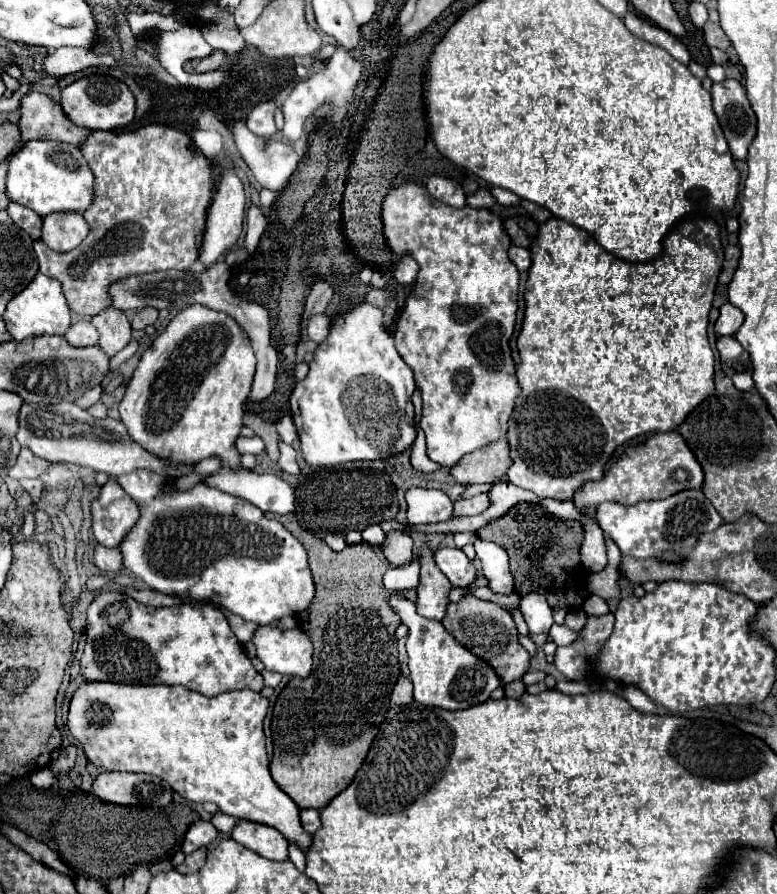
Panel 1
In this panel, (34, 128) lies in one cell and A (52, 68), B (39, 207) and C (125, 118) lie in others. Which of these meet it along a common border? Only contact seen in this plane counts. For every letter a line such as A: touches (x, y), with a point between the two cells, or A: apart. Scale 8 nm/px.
A: apart
B: touches (51, 139)
C: touches (69, 119)

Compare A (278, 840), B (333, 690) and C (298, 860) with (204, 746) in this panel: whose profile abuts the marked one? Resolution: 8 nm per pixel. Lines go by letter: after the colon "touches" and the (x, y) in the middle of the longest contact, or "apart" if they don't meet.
A: touches (266, 826)
B: touches (281, 788)
C: touches (297, 845)

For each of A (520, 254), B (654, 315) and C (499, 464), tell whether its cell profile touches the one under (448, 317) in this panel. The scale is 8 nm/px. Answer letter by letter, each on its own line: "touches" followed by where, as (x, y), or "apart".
A: touches (510, 260)
B: touches (515, 400)
C: touches (478, 449)

